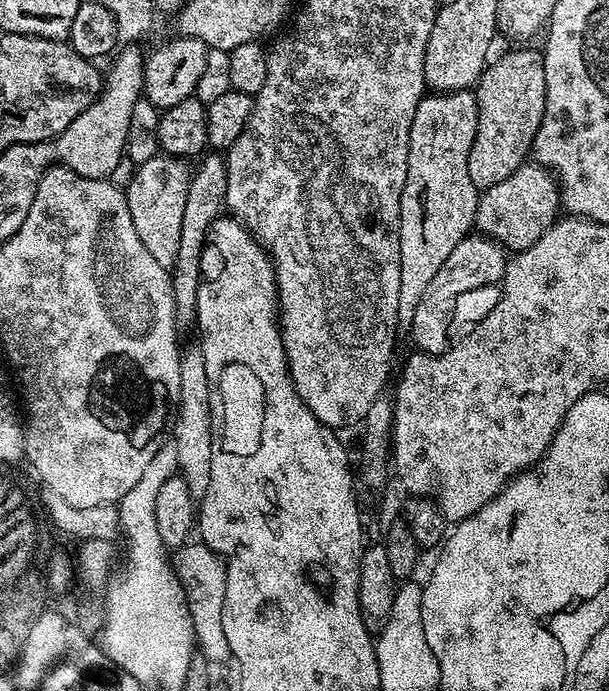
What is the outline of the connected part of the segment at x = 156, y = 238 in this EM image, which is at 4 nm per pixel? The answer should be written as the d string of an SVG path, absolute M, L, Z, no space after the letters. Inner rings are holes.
M157 154L135 169L132 181L126 187L130 218L134 218L134 230L142 238L142 246L150 250L158 266L171 270L178 255L182 212L185 209L189 169L184 169L179 159L167 154Z

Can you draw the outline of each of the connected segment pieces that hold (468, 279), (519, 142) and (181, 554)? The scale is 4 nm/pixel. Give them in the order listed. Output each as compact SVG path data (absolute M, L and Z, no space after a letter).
M469 234L462 238L458 246L451 251L445 264L434 275L433 281L426 289L422 302L415 311L410 338L415 347L422 352L444 352L450 346L448 331L452 328L452 311L456 308L460 296L467 292L476 292L487 284L497 283L503 277L506 267L506 252L495 240L483 234Z
M522 48L518 52L508 52L505 56L500 56L495 60L496 57L485 67L484 73L480 75L474 88L478 122L477 136L470 150L469 170L474 186L480 190L498 186L498 182L510 178L510 174L514 174L514 170L518 170L518 166L522 166L529 159L546 106L546 70L544 57L539 51L534 52Z
M190 542L177 549L172 556L173 568L187 598L191 624L194 626L197 651L208 664L228 662L231 659L229 643L222 629L222 602L225 601L225 563L202 542Z

